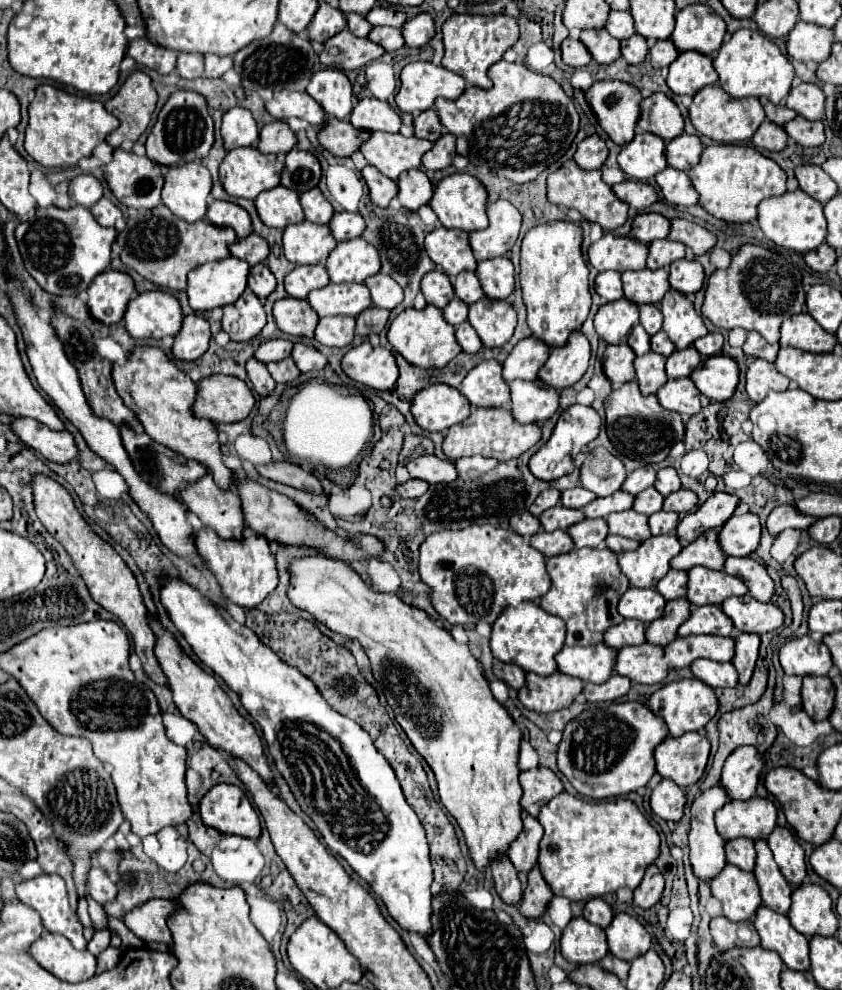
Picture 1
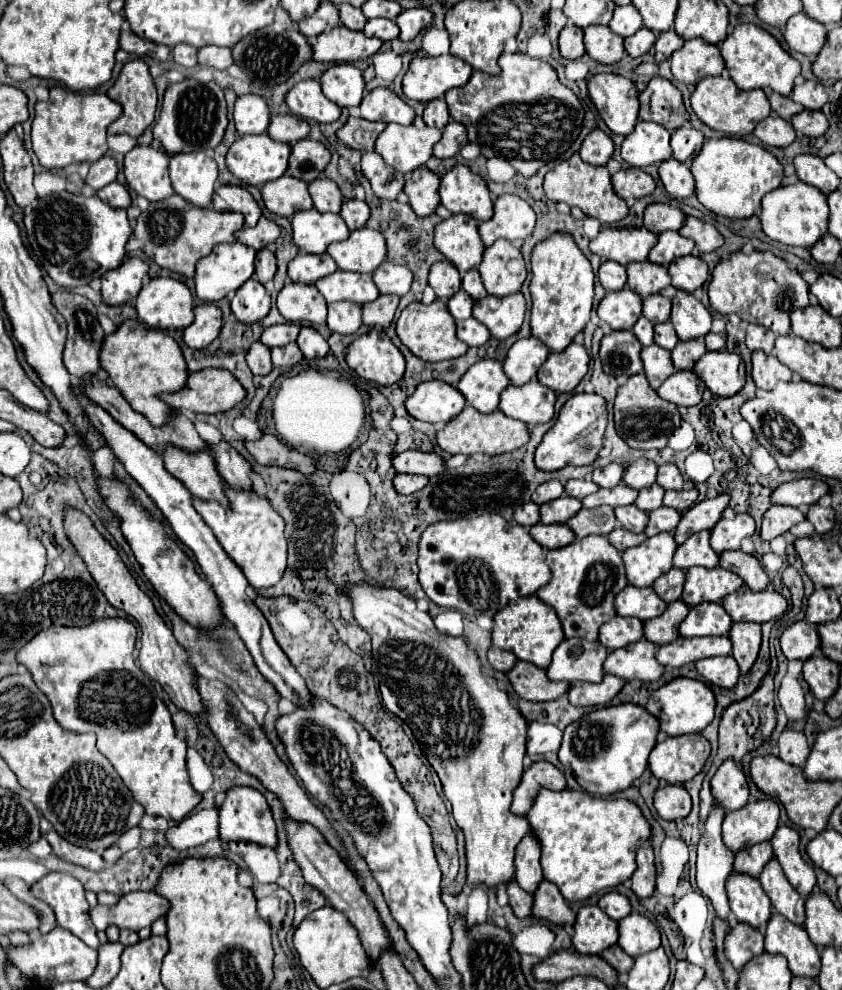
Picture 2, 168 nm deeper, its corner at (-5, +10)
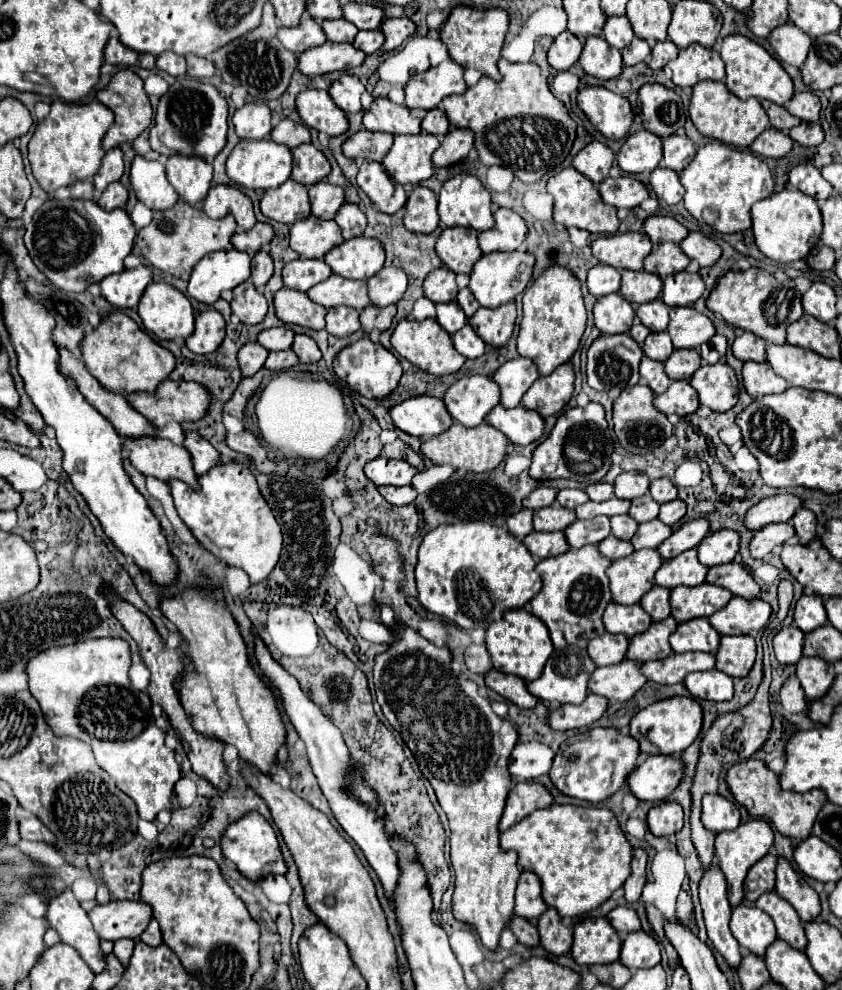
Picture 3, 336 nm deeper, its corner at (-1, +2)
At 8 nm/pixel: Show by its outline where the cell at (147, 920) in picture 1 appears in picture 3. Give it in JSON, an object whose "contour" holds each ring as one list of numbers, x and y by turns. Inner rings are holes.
{"contour":[[113,900,89,912,101,940,139,938,153,918,153,908,141,900]]}

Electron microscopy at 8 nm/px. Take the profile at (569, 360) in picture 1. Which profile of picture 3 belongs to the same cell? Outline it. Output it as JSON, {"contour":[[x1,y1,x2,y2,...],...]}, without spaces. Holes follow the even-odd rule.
{"contour":[[561,364,553,374,539,376,523,396,523,406,537,410,543,418,561,412,573,396,575,372,573,364]]}

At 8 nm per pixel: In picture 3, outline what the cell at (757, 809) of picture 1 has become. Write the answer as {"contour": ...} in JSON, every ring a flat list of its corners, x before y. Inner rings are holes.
{"contour":[[749,820,749,822,739,824,739,828,735,828,735,830,717,834,715,856,727,878,727,892,729,892,731,906,737,906,743,902,743,880,747,876,747,870,751,864,755,864,761,856,767,854,771,844,773,844,773,830,771,830,769,822,765,822,765,820]]}

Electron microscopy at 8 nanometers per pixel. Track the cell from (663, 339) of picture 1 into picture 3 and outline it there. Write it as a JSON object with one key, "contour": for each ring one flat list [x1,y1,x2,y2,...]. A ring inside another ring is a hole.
{"contour":[[651,332,647,336,647,340,643,342,643,352,645,356,653,358,653,360,667,360,673,352,673,344,671,338,667,336,667,332]]}

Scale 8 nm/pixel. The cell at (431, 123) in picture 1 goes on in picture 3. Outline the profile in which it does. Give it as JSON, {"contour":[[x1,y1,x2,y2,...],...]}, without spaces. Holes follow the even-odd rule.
{"contour":[[433,108,425,114,423,122,421,122,421,128,427,130,429,134,435,134,435,136,443,136,447,134,449,130,449,120,447,120,447,114,441,110,441,108]]}

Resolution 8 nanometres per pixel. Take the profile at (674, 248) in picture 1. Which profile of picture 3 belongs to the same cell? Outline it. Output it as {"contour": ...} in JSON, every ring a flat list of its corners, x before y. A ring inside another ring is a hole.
{"contour":[[673,242,657,244,651,250,651,254,645,258,645,270,653,272,661,278,667,278,675,272,685,270,687,264,689,264,687,254,679,248,679,244,673,244]]}

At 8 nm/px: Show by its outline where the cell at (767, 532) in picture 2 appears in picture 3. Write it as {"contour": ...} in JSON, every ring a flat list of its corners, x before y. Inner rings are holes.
{"contour":[[777,522,777,524,767,524,763,526,755,538,751,540,751,556,753,558,763,558,767,556,777,544,787,542,789,538,795,536,795,528,789,522]]}

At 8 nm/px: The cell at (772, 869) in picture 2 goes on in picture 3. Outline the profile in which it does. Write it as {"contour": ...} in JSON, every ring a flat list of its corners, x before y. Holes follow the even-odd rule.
{"contour":[[771,890,771,892,765,892,763,896,759,896,755,906,773,918,779,938,789,942,793,948,799,948,799,950,805,948,805,944,807,944,805,930,801,926,801,920,797,916,795,908,791,908,791,904,787,904,787,900,781,900,777,896,777,892]]}

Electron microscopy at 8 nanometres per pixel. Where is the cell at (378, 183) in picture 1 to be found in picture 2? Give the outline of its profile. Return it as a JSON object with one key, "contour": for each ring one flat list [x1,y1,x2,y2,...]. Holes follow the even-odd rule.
{"contour":[[365,152,363,154,361,172,371,182,373,192,385,200,395,200,397,194,405,186,403,174,399,174,391,166,387,166,377,152]]}

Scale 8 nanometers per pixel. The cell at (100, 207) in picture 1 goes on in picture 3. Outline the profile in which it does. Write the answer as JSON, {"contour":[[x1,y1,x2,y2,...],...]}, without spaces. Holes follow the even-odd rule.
{"contour":[[113,182,107,186,107,190,101,194,99,198,99,206,103,210,115,210,115,208,123,208,127,202,127,188,119,182]]}

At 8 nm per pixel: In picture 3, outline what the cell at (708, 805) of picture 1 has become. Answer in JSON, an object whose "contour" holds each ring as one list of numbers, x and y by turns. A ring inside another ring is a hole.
{"contour":[[717,862,709,864,709,868,705,868,703,872,703,878,699,882,699,900,711,944,719,950,729,966,737,968,741,962,741,948,729,930,731,906,727,900,725,876]]}

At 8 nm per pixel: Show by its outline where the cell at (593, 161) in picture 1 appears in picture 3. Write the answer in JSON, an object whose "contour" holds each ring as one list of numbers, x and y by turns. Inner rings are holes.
{"contour":[[593,140,591,144,587,144,575,158,573,158,573,166,587,176,589,180,593,180,595,184,599,184,603,178,609,176,609,168,615,162,615,154,611,148,607,148,605,144]]}

